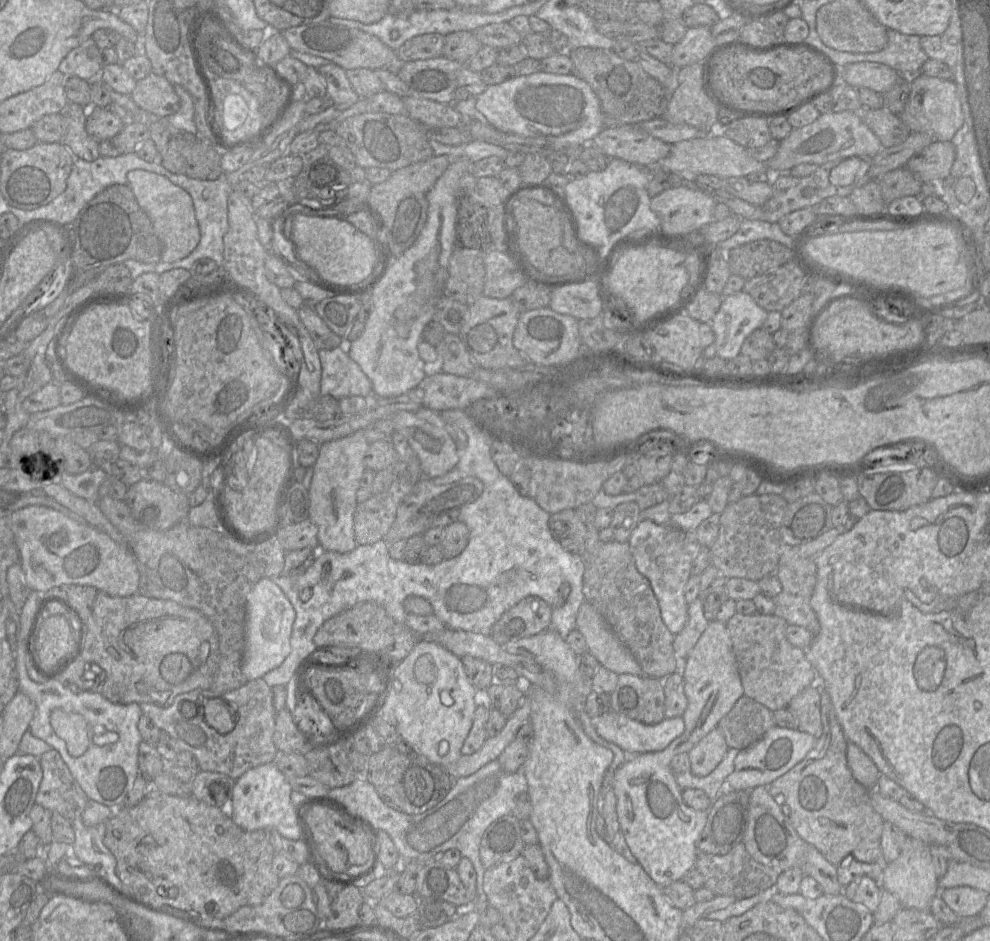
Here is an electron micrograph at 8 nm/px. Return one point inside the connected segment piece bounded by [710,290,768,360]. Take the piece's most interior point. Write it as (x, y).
(739, 315)

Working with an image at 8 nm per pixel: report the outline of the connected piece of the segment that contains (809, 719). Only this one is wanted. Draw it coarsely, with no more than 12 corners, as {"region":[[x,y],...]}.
{"region":[[815,685],[786,709],[798,730],[821,737],[821,697]]}

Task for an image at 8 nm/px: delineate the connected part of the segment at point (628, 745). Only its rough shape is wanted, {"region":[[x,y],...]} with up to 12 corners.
{"region":[[613,711],[594,719],[600,737],[627,754],[662,751],[683,717],[648,725]]}

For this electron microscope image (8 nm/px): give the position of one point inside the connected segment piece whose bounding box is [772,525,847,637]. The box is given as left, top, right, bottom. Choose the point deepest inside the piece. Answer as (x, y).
(797, 571)

